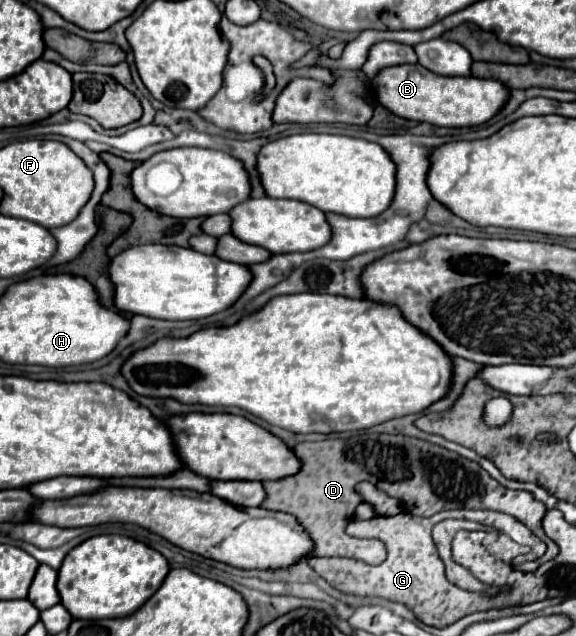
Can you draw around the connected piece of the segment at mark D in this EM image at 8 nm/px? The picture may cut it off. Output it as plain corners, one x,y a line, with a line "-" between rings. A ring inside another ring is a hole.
359,433
349,439
327,439
313,443
299,443
295,455
303,461
299,475
279,481
265,481
267,499
261,507
271,511
283,511
297,517
315,541
313,557
351,557
365,563
381,563
387,557
385,545
377,539
357,539
345,533
345,527
355,515
355,507
363,497
355,491
355,485
367,479
389,497
395,497
401,507
419,517
431,517
443,509
489,509
517,517
547,545
547,553
537,560
519,565
524,572
534,572
542,563
557,557
559,547
545,535
541,519
547,509
527,491
501,489
485,469
475,461
469,461
457,453
429,445
421,439
387,433
-
437,473
437,485
431,483
431,475

